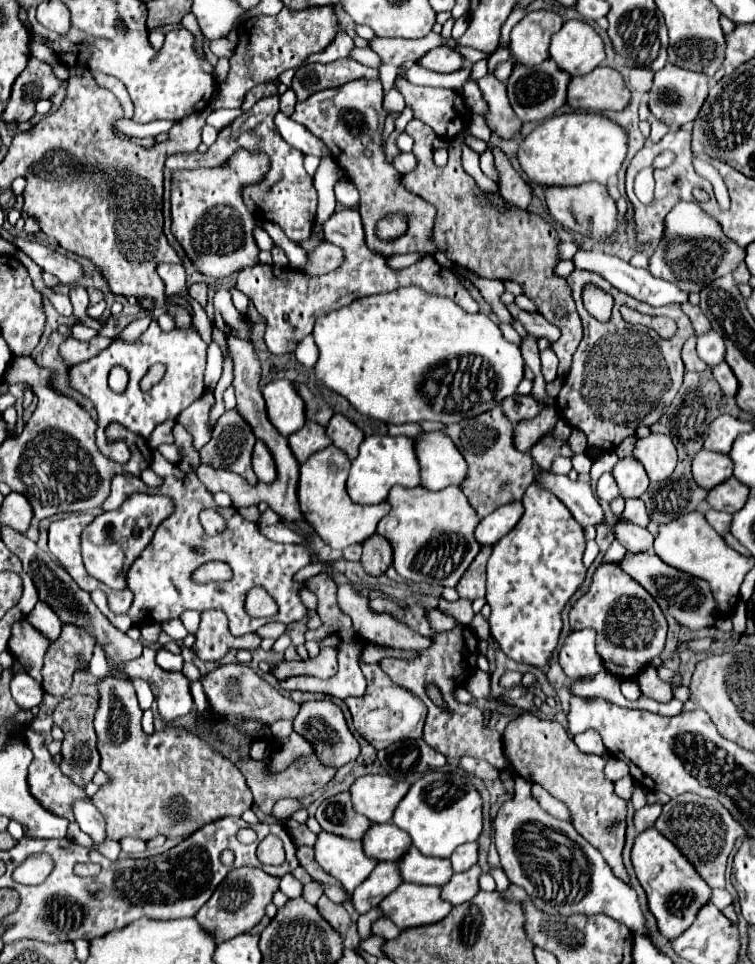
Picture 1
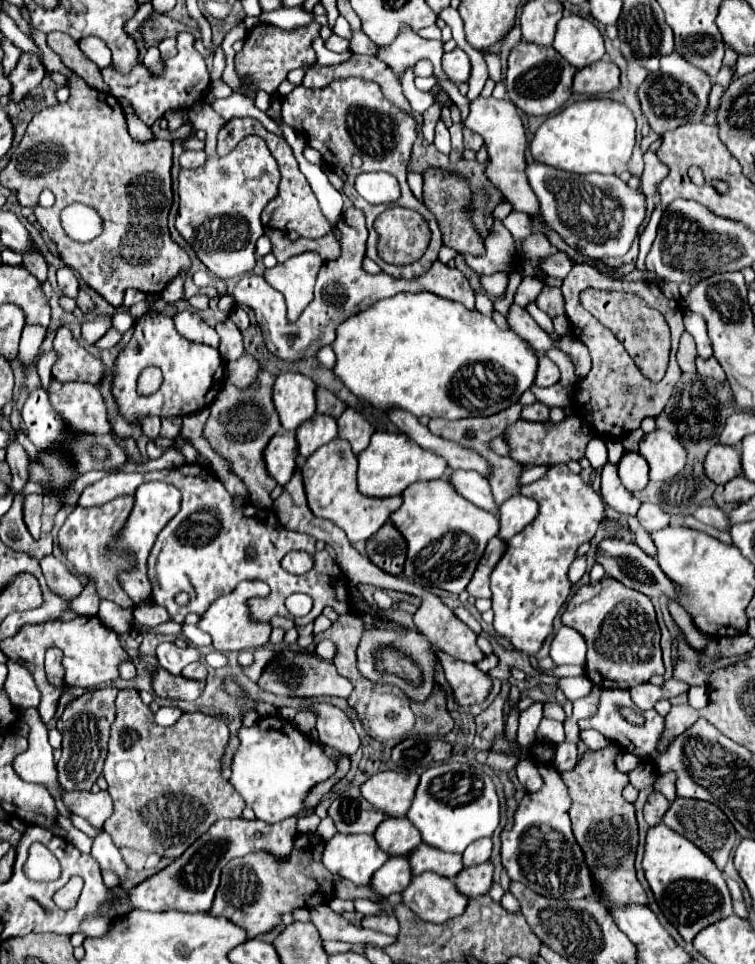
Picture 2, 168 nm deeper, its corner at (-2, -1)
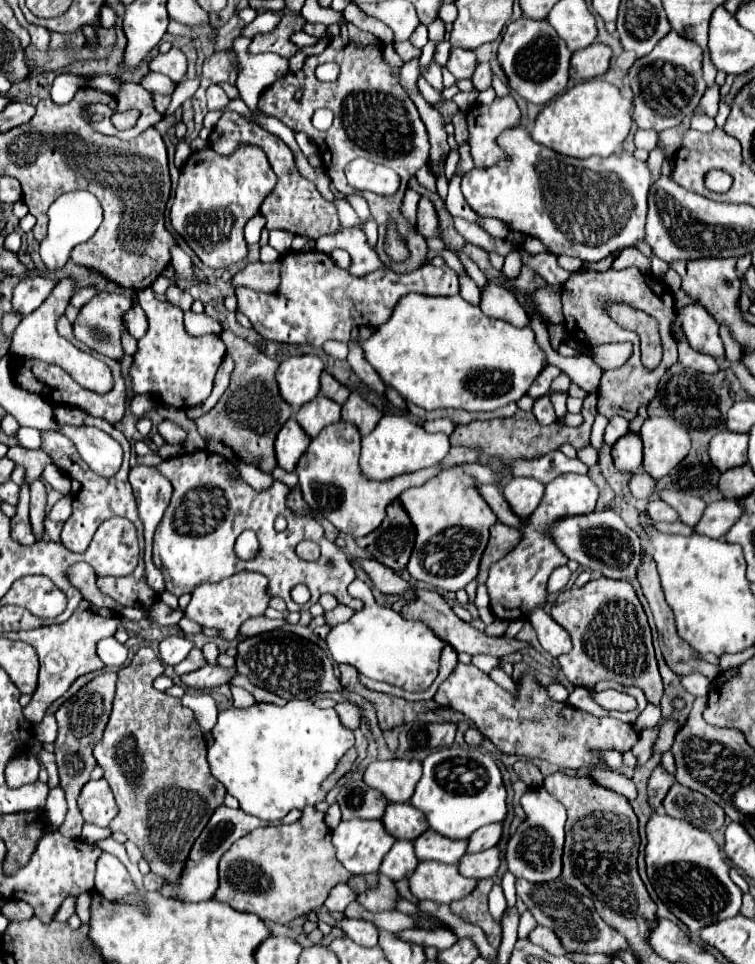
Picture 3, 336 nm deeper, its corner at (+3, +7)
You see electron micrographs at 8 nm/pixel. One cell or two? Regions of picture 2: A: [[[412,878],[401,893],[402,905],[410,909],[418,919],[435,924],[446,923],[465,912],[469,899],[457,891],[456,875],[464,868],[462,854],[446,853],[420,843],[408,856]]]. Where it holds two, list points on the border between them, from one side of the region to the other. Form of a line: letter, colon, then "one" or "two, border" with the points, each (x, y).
A: two, border (412, 876), (429, 871), (453, 880)

